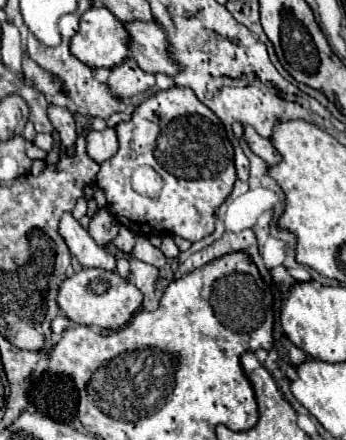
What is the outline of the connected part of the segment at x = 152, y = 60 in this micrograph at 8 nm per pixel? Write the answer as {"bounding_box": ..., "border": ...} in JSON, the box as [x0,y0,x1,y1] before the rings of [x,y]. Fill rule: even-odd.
{"bounding_box":[123,21,179,75],"border":[[[129,21],[123,23],[129,33],[129,51],[135,63],[147,73],[165,73],[175,75],[179,65],[173,63],[167,55],[167,41],[163,29],[155,21]]]}

